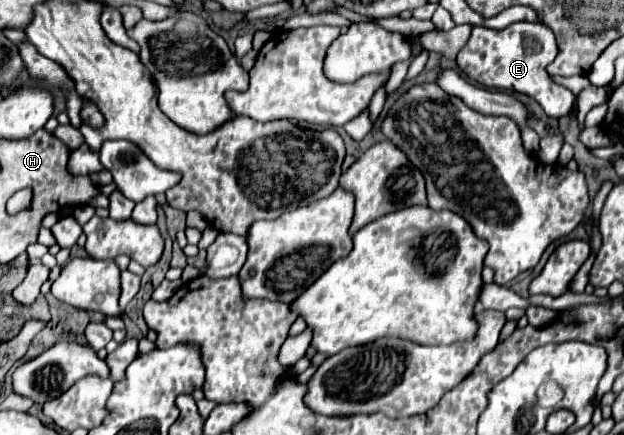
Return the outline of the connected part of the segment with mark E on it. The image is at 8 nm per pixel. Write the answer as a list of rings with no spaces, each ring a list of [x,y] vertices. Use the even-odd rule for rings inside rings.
[[[516,22],[502,30],[476,26],[466,46],[458,52],[458,68],[466,72],[468,78],[484,84],[486,88],[522,92],[534,98],[548,116],[560,118],[570,112],[576,96],[568,88],[552,82],[544,70],[548,62],[556,58],[556,54],[558,50],[554,34],[540,22]]]

